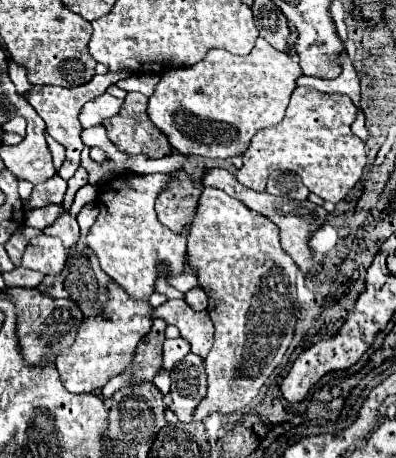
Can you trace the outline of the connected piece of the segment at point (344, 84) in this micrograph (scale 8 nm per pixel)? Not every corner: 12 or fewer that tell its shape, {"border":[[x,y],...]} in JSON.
{"border":[[340,57],[340,77],[332,81],[302,75],[296,87],[344,93],[358,105],[360,81],[348,57]]}

